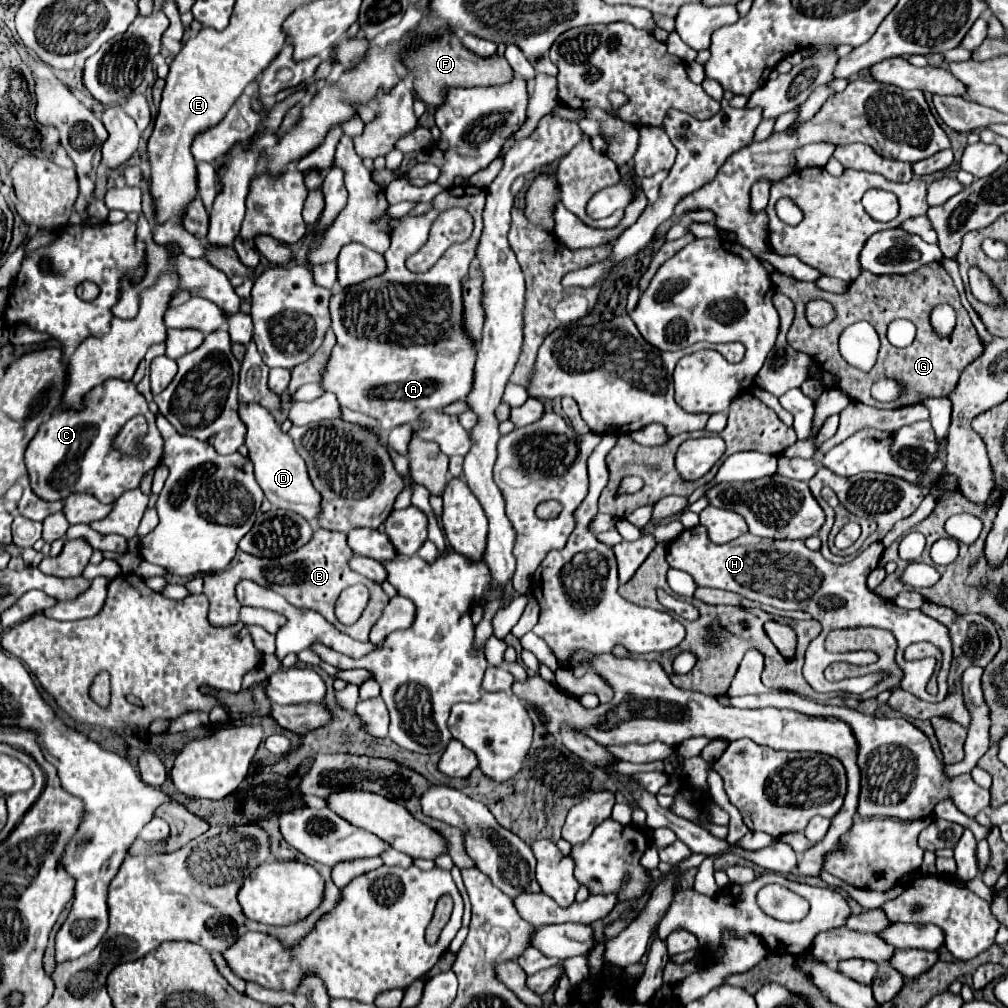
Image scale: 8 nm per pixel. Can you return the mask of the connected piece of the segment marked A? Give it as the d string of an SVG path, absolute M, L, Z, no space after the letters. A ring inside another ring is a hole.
M463 184L451 186L433 200L433 208L423 216L403 216L399 219L399 228L391 234L391 246L385 254L387 268L383 274L373 276L361 284L349 288L335 288L331 296L331 326L337 336L337 346L331 352L329 362L321 370L321 388L333 392L341 406L363 412L367 416L379 418L381 424L389 424L389 430L403 424L415 424L417 418L427 410L439 410L451 402L463 400L467 390L471 390L473 366L475 366L475 346L461 328L461 278L467 276L467 268L475 258L475 250L483 232L483 208L485 208L485 190ZM453 206L465 208L473 220L475 230L471 238L463 244L453 244L439 258L439 262L423 272L413 274L405 268L407 256L417 252L425 240L435 218Z

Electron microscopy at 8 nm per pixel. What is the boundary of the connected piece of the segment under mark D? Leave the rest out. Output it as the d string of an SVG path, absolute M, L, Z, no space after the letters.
M241 404L239 406L239 418L243 420L247 428L245 446L249 450L249 458L255 466L255 478L265 492L265 498L275 506L283 510L291 510L301 514L305 520L315 520L319 512L319 492L313 488L305 460L297 454L293 440L281 432L275 418L269 414L269 410L261 408L259 404Z

